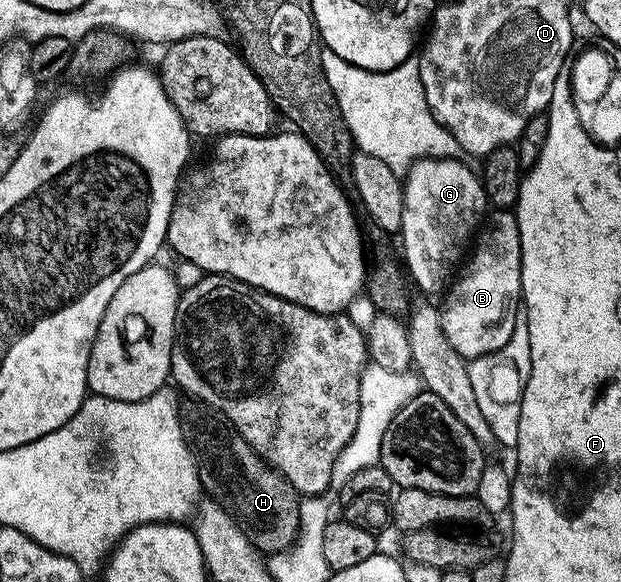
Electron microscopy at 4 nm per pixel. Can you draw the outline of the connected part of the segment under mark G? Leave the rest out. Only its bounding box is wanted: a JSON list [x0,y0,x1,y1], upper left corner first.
[401,157,489,297]

